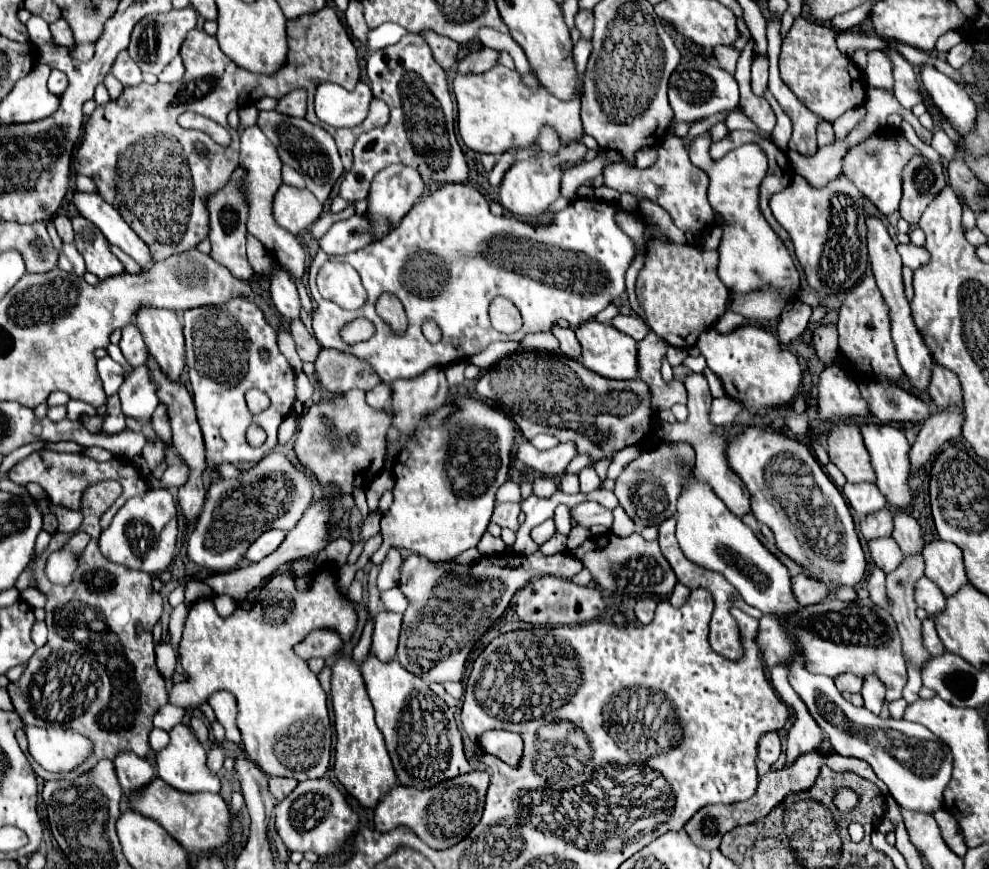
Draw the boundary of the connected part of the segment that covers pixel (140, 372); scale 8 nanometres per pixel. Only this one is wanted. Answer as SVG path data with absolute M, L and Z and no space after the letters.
M148 365L134 367L130 377L120 385L120 401L122 411L126 417L134 417L142 423L152 419L152 413L158 405L158 387L154 385L154 379L150 377Z

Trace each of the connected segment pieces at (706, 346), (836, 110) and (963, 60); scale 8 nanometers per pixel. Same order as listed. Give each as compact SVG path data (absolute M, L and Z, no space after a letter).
M742 325L726 335L708 329L698 337L698 349L706 357L708 367L720 377L724 383L726 395L734 401L740 401L746 409L770 409L790 405L798 379L800 379L800 365L798 357L784 349L772 332L764 328Z
M794 19L794 25L790 27L790 31L786 33L786 37L782 39L782 51L780 51L780 77L795 95L816 115L822 115L824 119L828 119L830 123L834 119L838 119L844 111L858 107L860 103L866 101L866 79L864 73L858 65L854 65L850 61L850 57L846 57L844 53L838 51L836 41L834 41L834 31L826 29L814 21L808 19Z
M965 40L952 47L947 53L947 62L953 67L962 67L973 57L973 49Z

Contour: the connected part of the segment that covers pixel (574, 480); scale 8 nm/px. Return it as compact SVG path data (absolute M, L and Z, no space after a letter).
M564 475L564 477L560 479L560 489L562 489L564 493L578 493L578 491L580 491L580 487L578 487L578 477L576 477L576 475Z

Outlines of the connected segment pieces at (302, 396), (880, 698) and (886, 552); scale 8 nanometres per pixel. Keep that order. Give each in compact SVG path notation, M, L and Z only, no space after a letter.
M304 372L296 374L295 385L296 398L298 400L300 400L302 403L305 403L307 400L311 399L314 385Z
M868 675L864 677L864 687L862 687L862 697L864 697L864 707L876 715L880 715L880 709L884 705L884 687L878 681L878 677Z
M886 537L886 539L872 539L868 543L870 547L870 555L876 563L876 567L880 567L884 573L890 573L894 571L900 563L902 563L902 551L898 549L896 541L892 537Z

